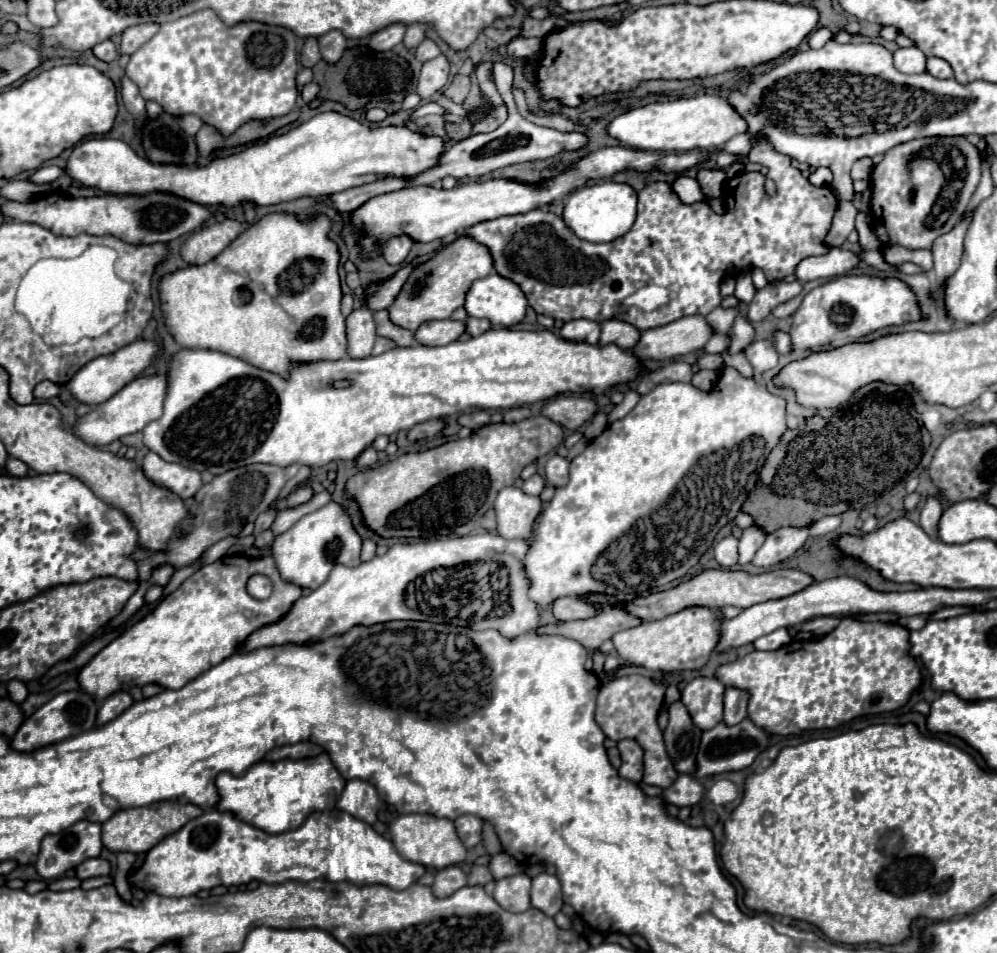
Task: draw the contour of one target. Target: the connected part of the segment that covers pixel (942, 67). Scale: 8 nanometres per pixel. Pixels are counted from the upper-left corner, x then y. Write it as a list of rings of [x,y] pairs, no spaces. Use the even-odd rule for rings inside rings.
[[[930,57],[926,63],[926,71],[938,79],[950,79],[952,77],[952,69],[944,59],[938,57]]]

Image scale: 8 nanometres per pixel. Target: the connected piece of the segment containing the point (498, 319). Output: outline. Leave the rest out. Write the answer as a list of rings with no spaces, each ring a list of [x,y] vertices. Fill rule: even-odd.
[[[496,273],[474,281],[466,293],[468,317],[484,317],[492,325],[510,327],[522,321],[528,301],[520,287]]]

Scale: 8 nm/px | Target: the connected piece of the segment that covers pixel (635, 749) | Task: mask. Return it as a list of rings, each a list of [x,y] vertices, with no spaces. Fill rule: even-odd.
[[[632,739],[618,741],[618,751],[622,757],[622,765],[618,769],[618,775],[638,783],[642,779],[642,749]]]

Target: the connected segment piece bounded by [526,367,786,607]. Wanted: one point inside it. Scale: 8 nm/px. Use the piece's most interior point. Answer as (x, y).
(645, 500)

